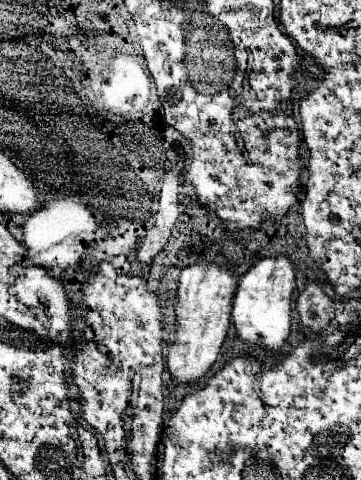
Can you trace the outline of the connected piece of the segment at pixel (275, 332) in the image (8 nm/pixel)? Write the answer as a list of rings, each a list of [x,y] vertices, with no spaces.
[[[278,255],[274,259],[260,259],[248,273],[240,279],[232,321],[236,325],[236,333],[240,339],[278,351],[292,325],[292,295],[296,289],[296,267],[288,255]]]

